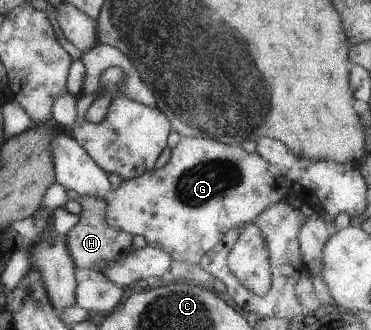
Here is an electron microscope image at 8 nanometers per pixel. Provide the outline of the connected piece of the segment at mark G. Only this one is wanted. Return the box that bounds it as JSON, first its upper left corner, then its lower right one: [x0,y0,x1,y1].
[107,137,291,295]

